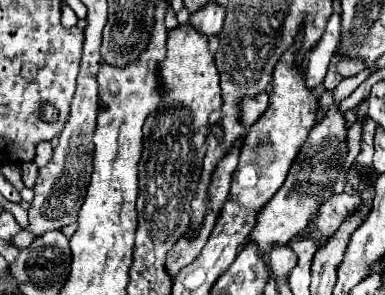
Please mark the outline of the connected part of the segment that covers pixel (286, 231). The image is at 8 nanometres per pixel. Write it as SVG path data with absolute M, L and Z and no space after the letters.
M328 91L322 93L320 107L326 109L326 119L310 129L310 135L302 145L300 155L296 157L296 163L286 177L286 183L264 205L264 209L260 209L258 221L248 235L250 243L258 243L256 247L260 255L266 255L276 245L286 245L300 229L306 227L312 209L332 197L332 185L346 157L346 127L344 127L344 115L338 111L332 93Z

